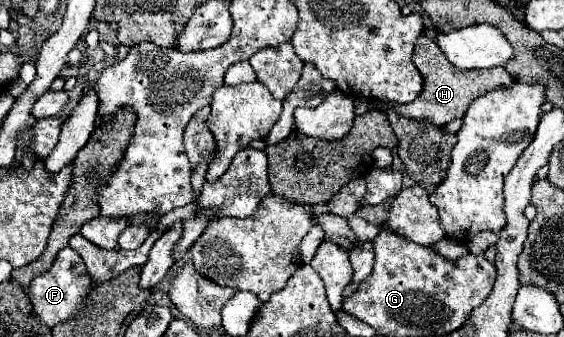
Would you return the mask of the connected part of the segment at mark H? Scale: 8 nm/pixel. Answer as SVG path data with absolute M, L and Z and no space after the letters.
M422 34L422 38L418 38L412 60L424 76L424 90L418 96L418 100L414 100L410 104L390 104L390 106L394 106L394 110L406 118L428 120L428 122L438 124L438 126L444 126L454 118L462 118L466 114L468 106L474 102L474 98L486 94L490 90L510 88L514 84L514 80L510 78L510 74L502 66L496 66L490 70L460 70L460 68L452 66L446 60L446 56L440 52L440 48L424 34Z

